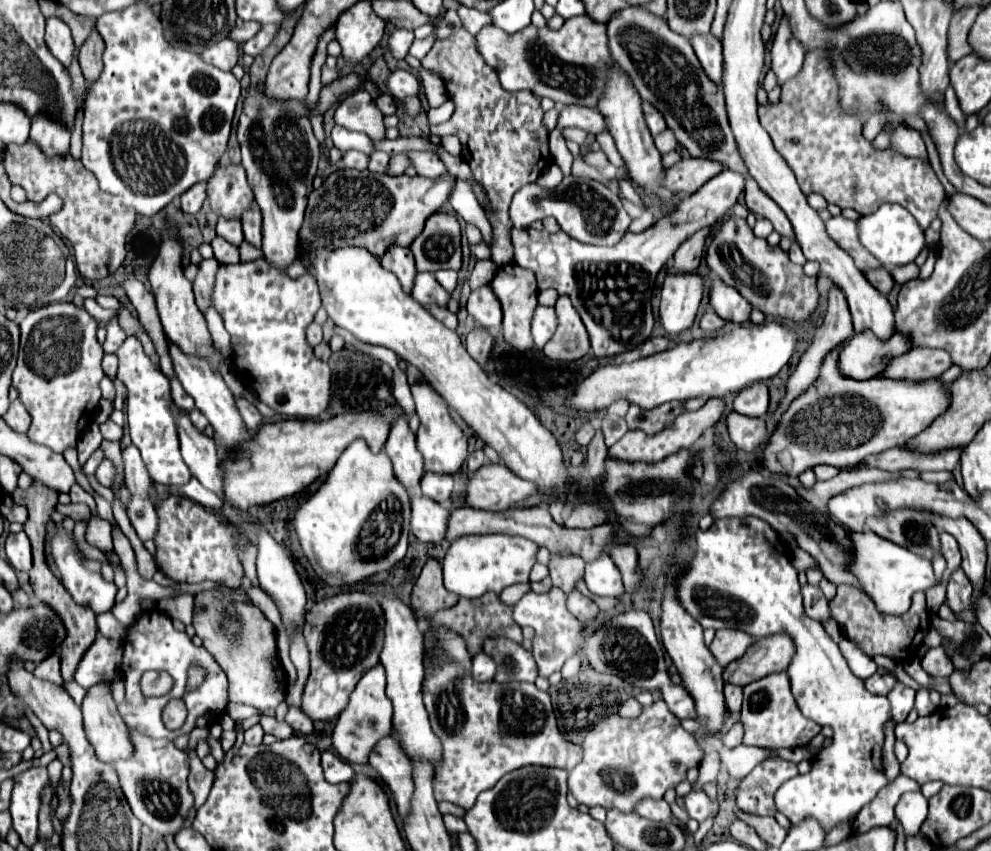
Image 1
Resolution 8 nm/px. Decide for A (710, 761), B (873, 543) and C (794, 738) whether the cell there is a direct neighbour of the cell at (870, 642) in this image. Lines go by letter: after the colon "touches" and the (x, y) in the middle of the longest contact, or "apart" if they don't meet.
A: apart
B: touches (888, 613)
C: apart

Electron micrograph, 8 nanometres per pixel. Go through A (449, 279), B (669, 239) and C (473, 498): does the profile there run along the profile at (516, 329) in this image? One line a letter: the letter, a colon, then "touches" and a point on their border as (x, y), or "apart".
A: apart
B: touches (531, 271)
C: apart

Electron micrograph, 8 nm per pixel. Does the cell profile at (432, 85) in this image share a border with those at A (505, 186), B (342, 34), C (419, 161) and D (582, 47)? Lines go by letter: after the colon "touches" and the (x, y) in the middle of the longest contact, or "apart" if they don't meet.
A: touches (444, 86)
B: apart
C: apart
D: apart

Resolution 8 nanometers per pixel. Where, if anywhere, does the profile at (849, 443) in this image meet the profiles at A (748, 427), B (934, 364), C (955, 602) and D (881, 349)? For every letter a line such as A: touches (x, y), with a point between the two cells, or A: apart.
A: touches (764, 443)
B: touches (907, 380)
C: apart
D: touches (847, 376)

